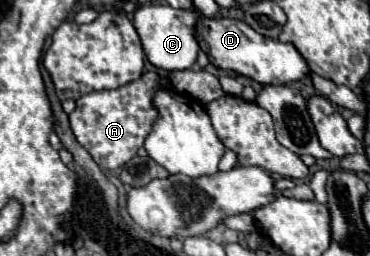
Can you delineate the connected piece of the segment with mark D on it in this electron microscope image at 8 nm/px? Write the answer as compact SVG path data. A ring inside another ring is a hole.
M234 18L202 20L198 22L198 40L200 38L208 44L206 52L216 68L232 70L260 84L290 84L310 74L306 60L292 44L264 38L262 34L254 32L248 24L244 24L242 20L234 20ZM200 30L202 30L202 36L200 36Z

